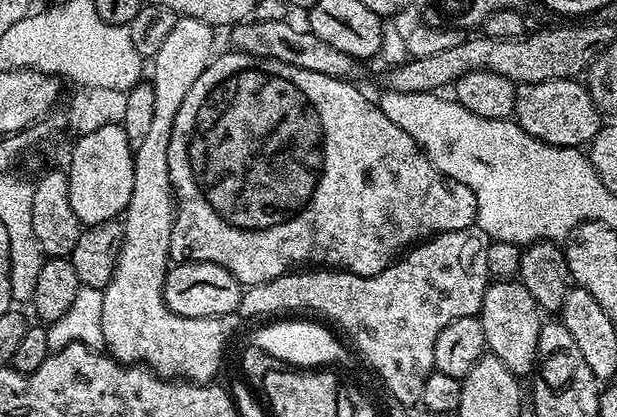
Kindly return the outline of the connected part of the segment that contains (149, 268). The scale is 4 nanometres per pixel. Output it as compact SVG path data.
M178 18L168 38L152 58L154 73L148 82L154 87L152 126L144 143L134 149L132 198L128 202L122 229L124 238L116 270L104 290L104 311L100 322L104 329L105 351L121 364L145 366L167 378L188 380L191 384L208 384L215 379L226 348L223 321L217 316L184 318L166 305L162 287L168 271L170 246L165 239L138 240L138 232L169 234L174 228L176 201L168 174L168 142L180 102L192 90L192 82L210 65L215 29L200 18Z

